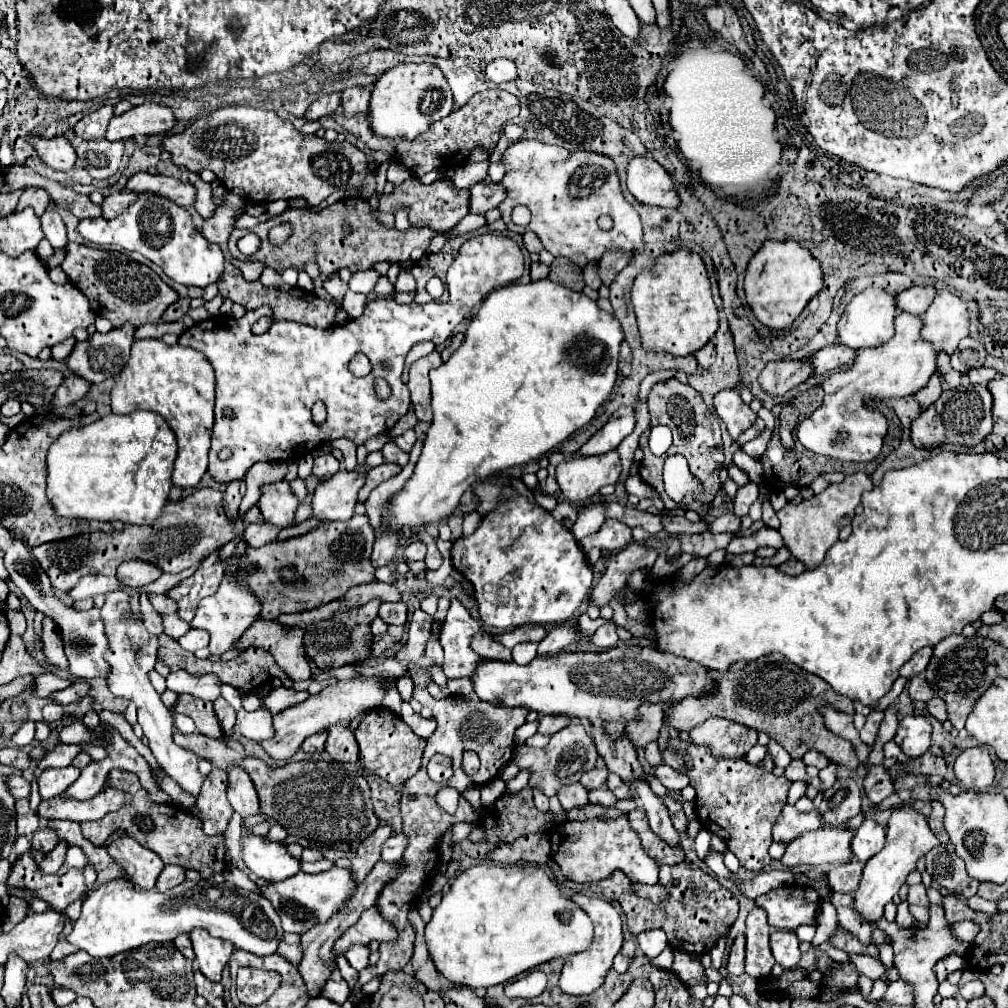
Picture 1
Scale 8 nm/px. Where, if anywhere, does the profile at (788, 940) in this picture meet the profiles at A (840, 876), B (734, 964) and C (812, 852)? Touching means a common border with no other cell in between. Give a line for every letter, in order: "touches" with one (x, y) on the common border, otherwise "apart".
A: apart
B: apart
C: apart

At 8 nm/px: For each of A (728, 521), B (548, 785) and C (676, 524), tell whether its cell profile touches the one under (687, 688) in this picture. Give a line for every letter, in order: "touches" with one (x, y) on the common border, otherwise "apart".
A: apart
B: touches (579, 720)
C: apart

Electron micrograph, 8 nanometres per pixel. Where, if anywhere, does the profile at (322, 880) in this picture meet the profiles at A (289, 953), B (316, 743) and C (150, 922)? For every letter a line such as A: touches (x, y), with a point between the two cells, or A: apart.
A: touches (293, 932)
B: apart
C: touches (274, 909)

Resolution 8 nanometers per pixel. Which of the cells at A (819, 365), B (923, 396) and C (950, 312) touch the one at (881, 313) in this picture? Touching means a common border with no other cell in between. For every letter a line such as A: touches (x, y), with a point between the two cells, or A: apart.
A: touches (846, 345)
B: apart
C: apart

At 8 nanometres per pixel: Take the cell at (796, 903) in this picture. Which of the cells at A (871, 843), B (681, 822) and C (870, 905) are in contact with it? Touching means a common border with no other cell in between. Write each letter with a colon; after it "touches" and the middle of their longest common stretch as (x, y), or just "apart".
A: apart
B: apart
C: apart

